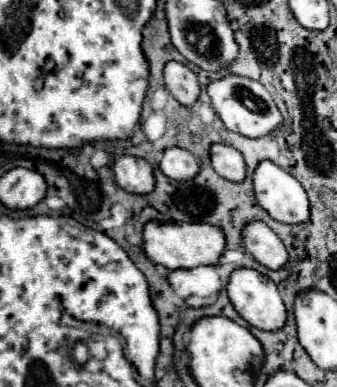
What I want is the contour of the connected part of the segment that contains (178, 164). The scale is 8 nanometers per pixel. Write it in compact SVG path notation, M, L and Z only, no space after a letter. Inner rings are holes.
M167 148L163 152L163 160L159 162L159 168L163 170L165 176L169 176L171 180L177 182L185 182L185 180L193 180L199 174L199 162L197 158L183 150L183 148Z

